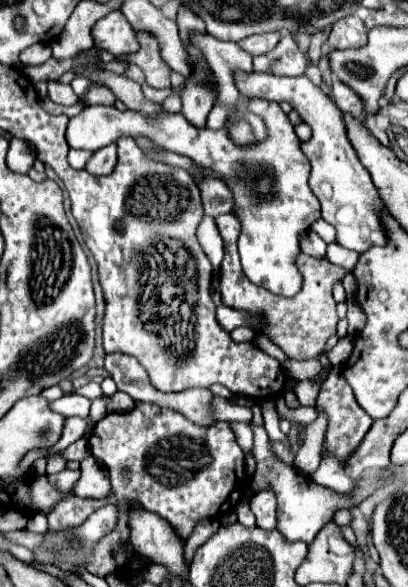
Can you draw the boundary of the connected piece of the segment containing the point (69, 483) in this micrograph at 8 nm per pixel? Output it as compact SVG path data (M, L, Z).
M62 470L58 474L48 476L48 482L62 494L68 494L74 488L76 480L78 480L78 472L72 472L72 470Z

